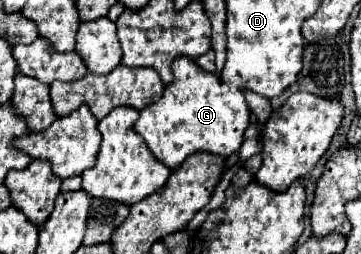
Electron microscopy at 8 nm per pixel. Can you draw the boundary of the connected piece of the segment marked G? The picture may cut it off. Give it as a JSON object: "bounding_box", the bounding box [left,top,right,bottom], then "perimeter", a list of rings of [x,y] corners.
{"bounding_box":[134,57,250,169],"perimeter":[[[178,57],[172,63],[172,71],[174,81],[164,89],[158,101],[140,111],[134,131],[144,137],[150,151],[170,169],[176,169],[194,151],[230,157],[240,149],[250,119],[244,93],[226,91],[214,73],[204,71],[190,57]]]}

